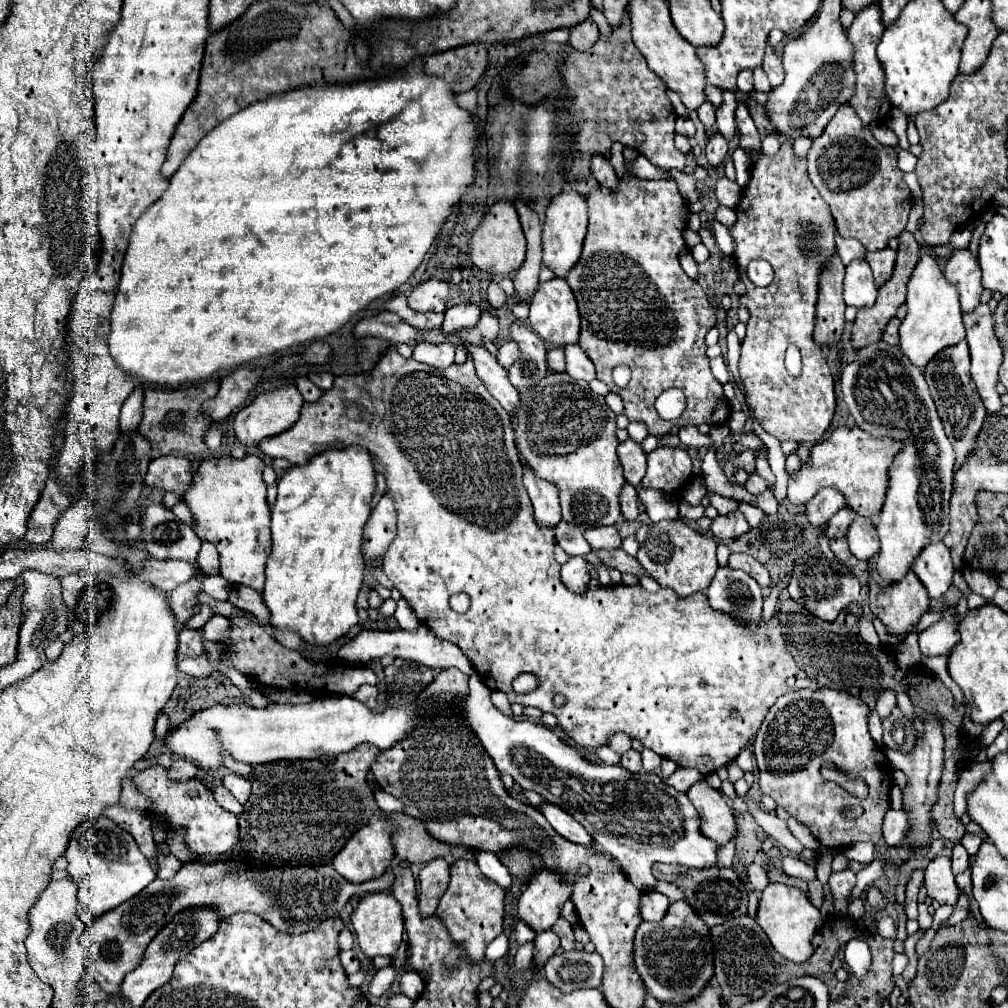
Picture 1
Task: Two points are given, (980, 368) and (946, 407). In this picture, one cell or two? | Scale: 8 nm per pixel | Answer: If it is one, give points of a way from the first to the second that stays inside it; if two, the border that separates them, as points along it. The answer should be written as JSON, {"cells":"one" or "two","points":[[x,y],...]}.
{"cells":"two","points":[[966,339],[970,349],[971,377],[973,378],[974,384],[976,385],[978,396],[981,396],[982,404],[985,404],[986,412],[988,414]]}

